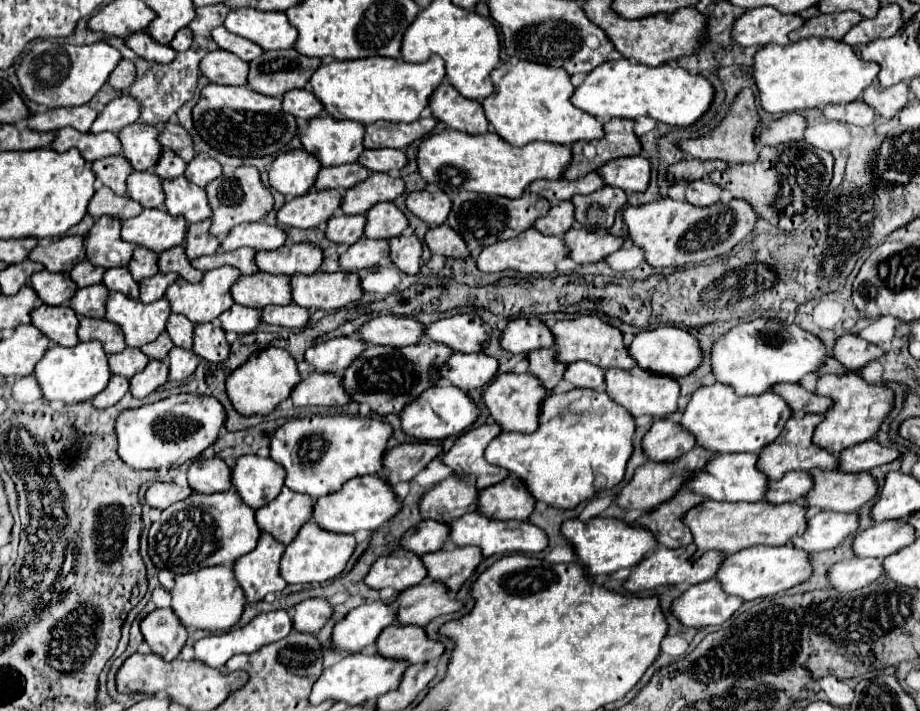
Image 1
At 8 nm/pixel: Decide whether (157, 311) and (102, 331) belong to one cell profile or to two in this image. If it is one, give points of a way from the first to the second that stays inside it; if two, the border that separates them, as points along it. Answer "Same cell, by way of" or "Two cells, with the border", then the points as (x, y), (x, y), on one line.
Two cells, with the border (104, 319), (109, 323), (113, 323), (113, 325), (117, 325), (117, 327), (121, 330), (121, 335), (124, 337), (125, 345), (127, 347)

